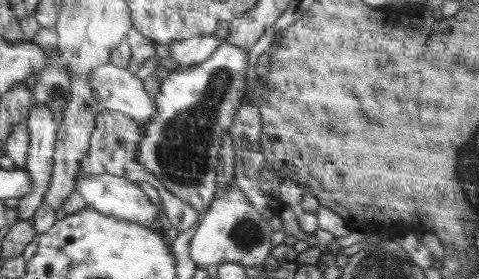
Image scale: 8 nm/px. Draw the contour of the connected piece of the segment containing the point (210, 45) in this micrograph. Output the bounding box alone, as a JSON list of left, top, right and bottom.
[170,35,222,69]

